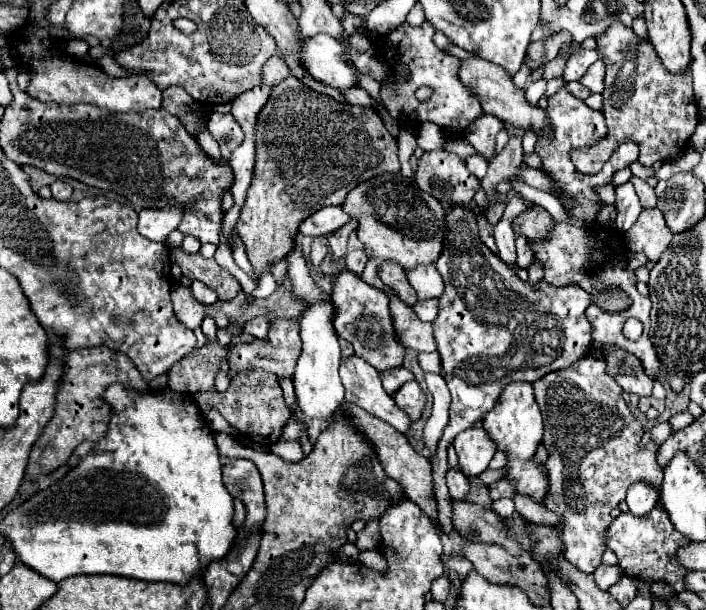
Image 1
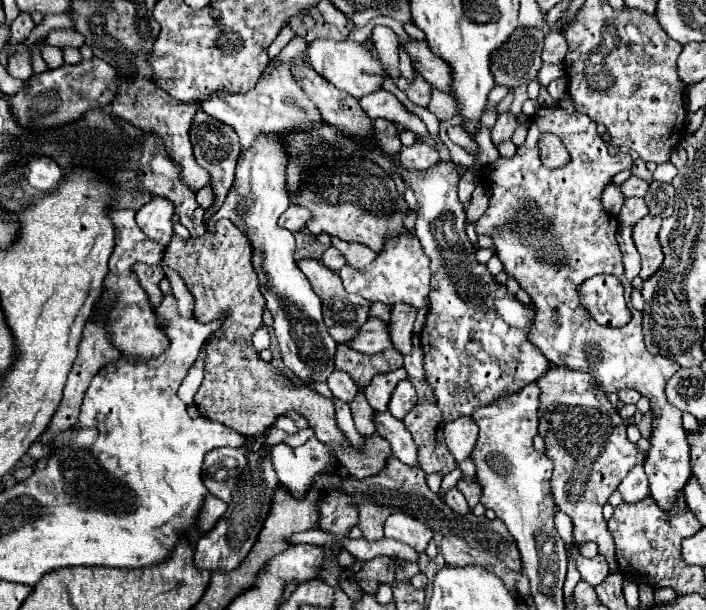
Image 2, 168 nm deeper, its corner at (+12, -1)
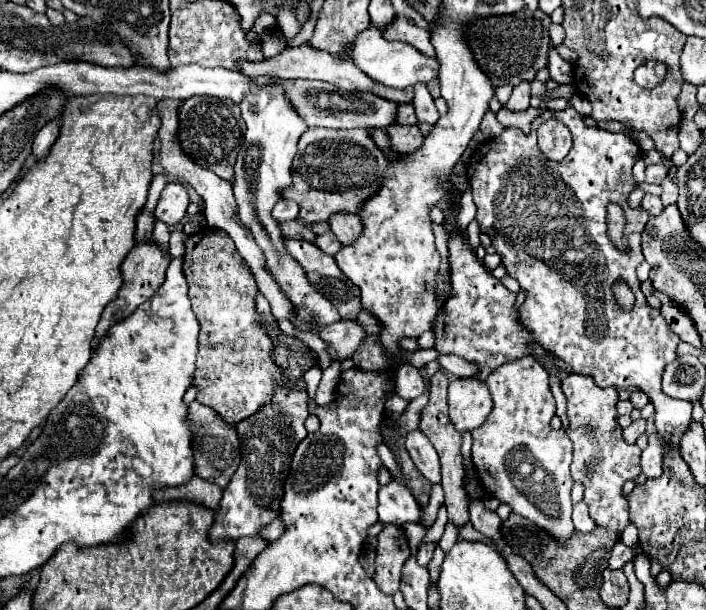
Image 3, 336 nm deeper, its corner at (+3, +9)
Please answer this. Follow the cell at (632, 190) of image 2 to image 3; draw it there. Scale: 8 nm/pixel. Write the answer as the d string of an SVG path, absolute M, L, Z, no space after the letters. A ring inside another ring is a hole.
M651 164L647 166L647 180L649 184L661 184L667 176L667 168L663 164Z

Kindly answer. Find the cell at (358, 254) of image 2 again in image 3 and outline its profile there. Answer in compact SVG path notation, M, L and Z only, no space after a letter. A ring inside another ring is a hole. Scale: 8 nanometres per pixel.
M333 214L333 218L329 218L329 226L337 240L343 244L351 244L361 232L361 222L357 214Z

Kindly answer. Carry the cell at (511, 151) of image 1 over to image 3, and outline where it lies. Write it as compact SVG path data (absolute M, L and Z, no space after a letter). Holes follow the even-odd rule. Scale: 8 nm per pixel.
M521 82L519 86L513 88L513 94L505 106L509 110L525 110L525 108L529 108L529 96L531 96L531 84Z

